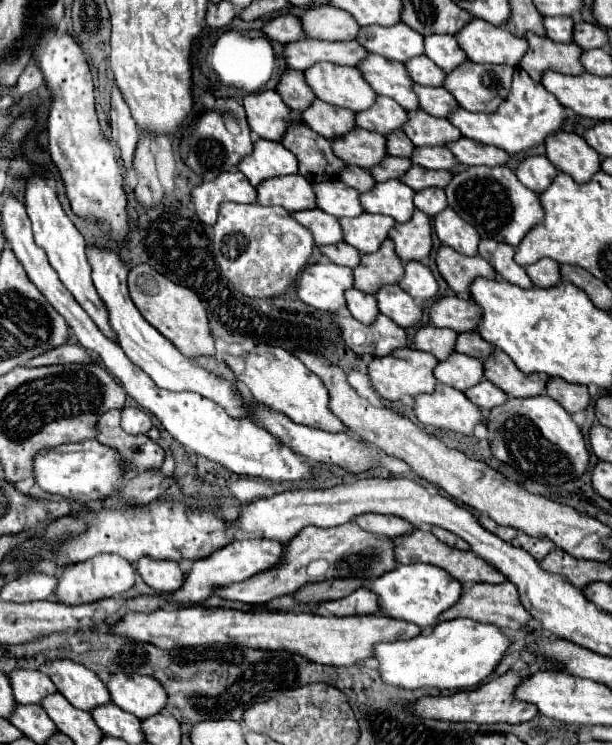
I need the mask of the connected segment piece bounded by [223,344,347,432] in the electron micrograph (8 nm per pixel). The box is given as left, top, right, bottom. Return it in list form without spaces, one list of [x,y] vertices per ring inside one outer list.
[[[257,344],[247,356],[225,354],[223,360],[235,374],[237,382],[245,384],[245,388],[251,392],[257,404],[263,404],[275,412],[281,412],[293,422],[309,426],[309,428],[319,428],[325,432],[347,432],[341,420],[337,420],[337,416],[333,416],[333,412],[329,410],[329,394],[325,384],[319,380],[319,376],[309,372],[297,356],[277,346]]]

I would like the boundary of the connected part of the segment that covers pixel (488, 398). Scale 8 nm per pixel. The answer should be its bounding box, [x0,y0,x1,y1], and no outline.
[465,380,507,410]

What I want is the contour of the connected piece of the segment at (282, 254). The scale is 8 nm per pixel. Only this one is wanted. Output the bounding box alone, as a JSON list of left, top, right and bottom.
[213,202,313,296]

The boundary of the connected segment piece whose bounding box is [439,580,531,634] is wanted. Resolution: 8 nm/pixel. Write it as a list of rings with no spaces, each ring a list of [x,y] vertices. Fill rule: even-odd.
[[[505,580],[503,584],[483,584],[483,582],[477,582],[469,588],[463,590],[463,596],[461,600],[445,610],[439,620],[449,620],[449,618],[471,618],[475,622],[489,622],[489,624],[495,624],[499,626],[503,632],[507,634],[513,634],[521,628],[527,626],[527,622],[531,620],[531,614],[523,608],[521,600],[519,600],[519,592],[517,592],[517,586],[509,580]]]

